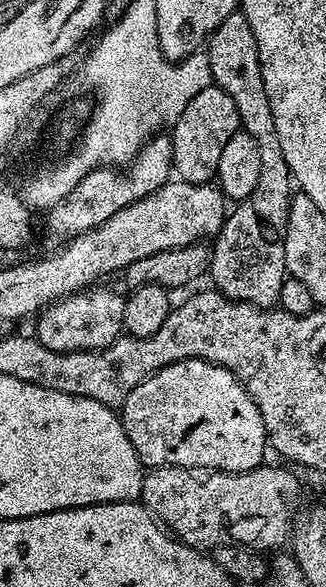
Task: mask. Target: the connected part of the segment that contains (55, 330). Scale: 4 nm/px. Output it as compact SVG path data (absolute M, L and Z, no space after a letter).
M102 286L87 287L42 308L37 317L37 340L48 346L48 350L57 352L95 352L97 348L106 348L113 340L123 335L126 296L113 292L110 288L98 287Z

